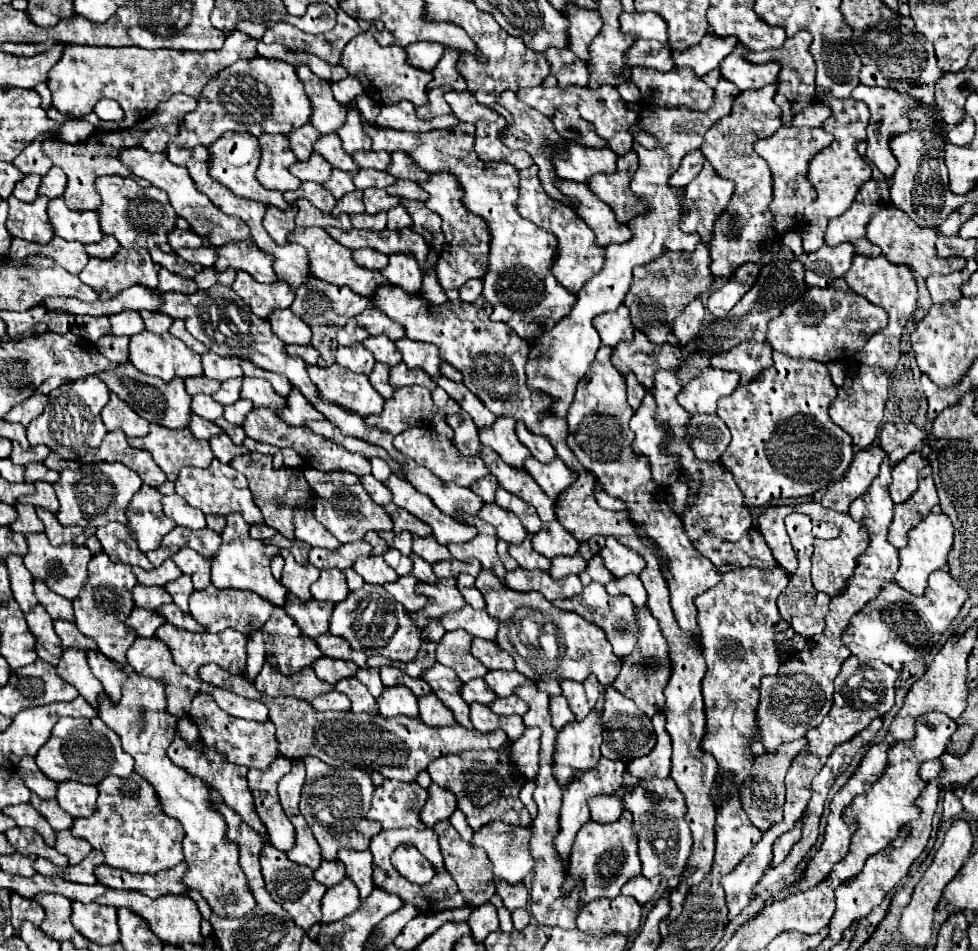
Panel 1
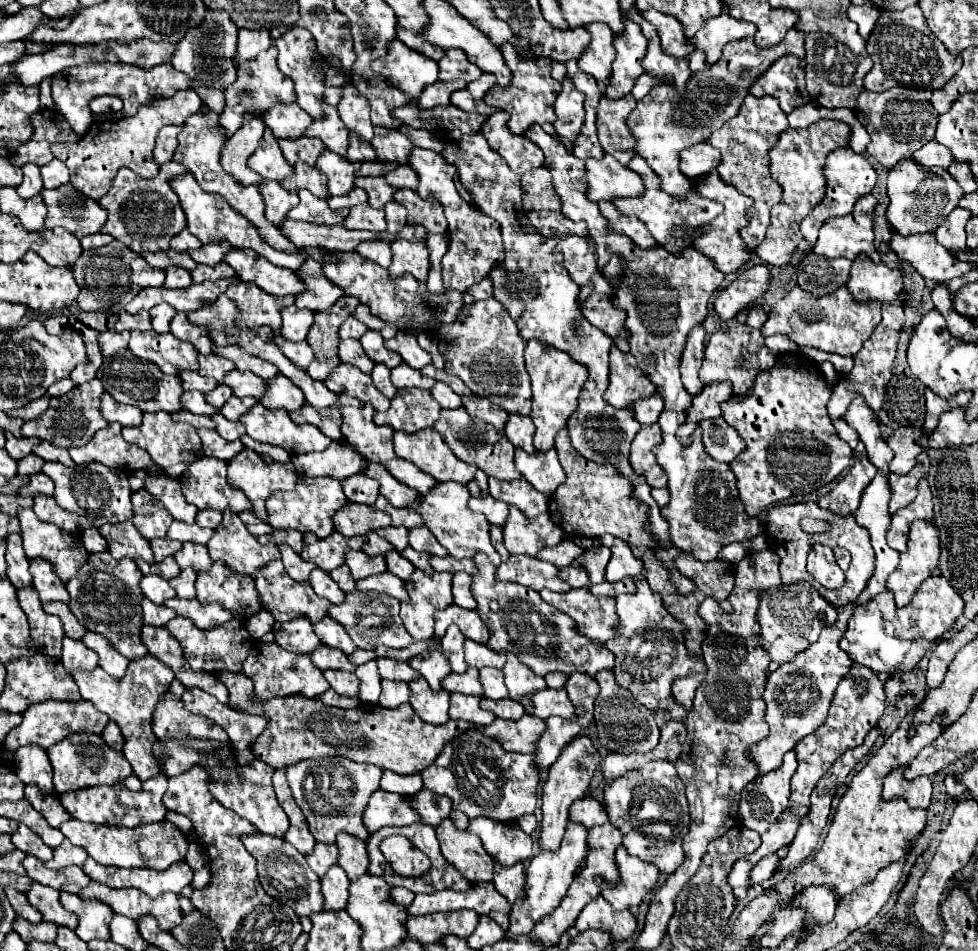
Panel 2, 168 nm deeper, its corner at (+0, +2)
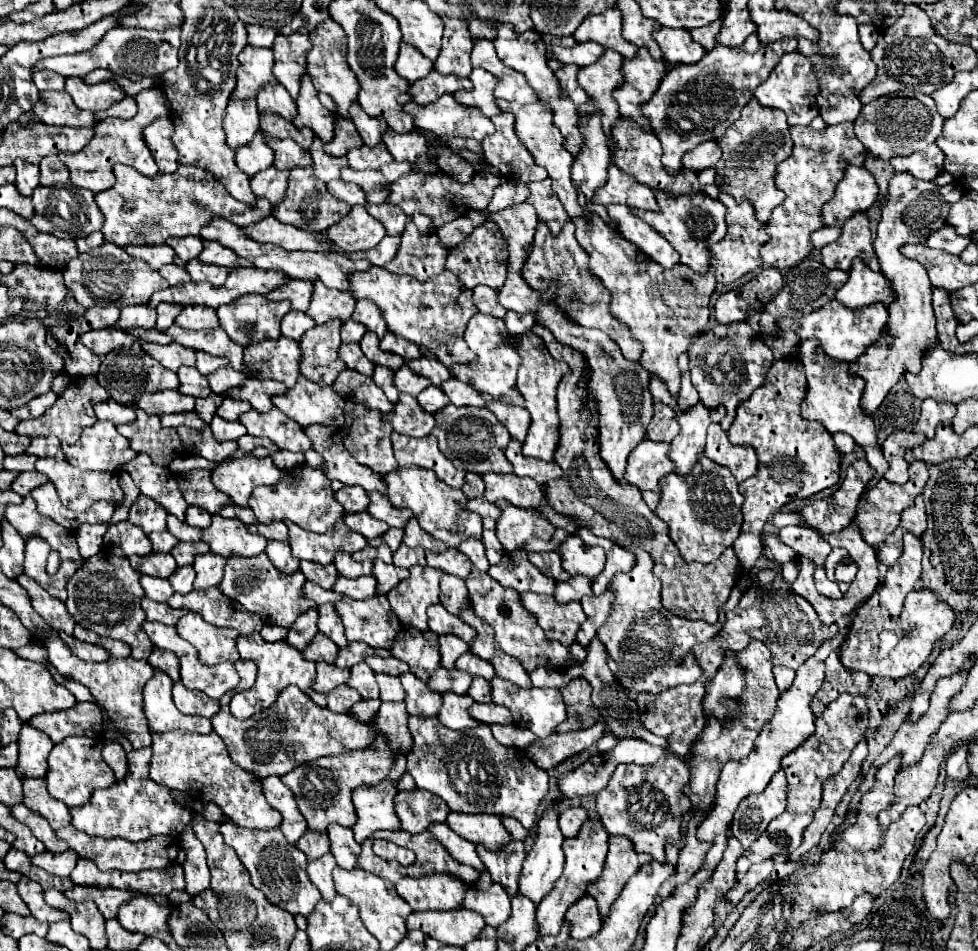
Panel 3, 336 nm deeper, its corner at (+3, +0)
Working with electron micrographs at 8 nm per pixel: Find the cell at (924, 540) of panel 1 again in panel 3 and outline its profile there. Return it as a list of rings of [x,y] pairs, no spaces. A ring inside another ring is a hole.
[[[912,533],[904,535],[904,551],[900,559],[888,567],[884,581],[878,587],[880,605],[888,609],[890,617],[898,617],[904,597],[918,585],[922,573],[922,541]]]

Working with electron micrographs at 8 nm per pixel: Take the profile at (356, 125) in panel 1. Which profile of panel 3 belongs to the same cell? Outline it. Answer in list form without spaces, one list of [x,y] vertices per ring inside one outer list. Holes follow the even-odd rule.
[[[330,17],[310,31],[310,43],[312,43],[312,49],[306,57],[308,75],[312,77],[312,83],[318,91],[328,93],[336,101],[338,105],[336,115],[342,115],[348,119],[348,107],[356,101],[356,91],[360,89],[360,85],[356,83],[356,77],[352,75],[352,69],[348,67],[348,61],[346,61],[346,35],[342,27]]]

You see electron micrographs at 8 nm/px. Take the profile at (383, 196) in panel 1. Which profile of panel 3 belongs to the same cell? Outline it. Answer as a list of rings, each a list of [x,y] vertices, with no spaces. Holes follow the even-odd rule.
[[[348,167],[342,169],[341,178],[346,182],[362,185],[368,203],[384,203],[388,197],[388,183],[379,170],[354,171]]]

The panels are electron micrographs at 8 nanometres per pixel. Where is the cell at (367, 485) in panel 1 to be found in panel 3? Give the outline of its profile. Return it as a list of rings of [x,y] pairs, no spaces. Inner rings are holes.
[[[344,485],[340,491],[334,493],[336,501],[344,507],[346,513],[360,513],[360,511],[366,511],[368,509],[368,493],[362,489],[362,487],[348,487]]]

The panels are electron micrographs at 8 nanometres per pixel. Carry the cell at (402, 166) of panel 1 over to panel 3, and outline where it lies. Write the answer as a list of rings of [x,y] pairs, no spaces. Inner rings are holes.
[[[352,103],[352,107],[348,109],[348,113],[350,113],[352,123],[356,125],[356,131],[360,133],[360,137],[364,139],[364,143],[366,143],[368,147],[374,147],[376,143],[382,141],[380,135],[384,133],[384,127],[388,127],[388,125],[384,123],[384,119],[366,115],[358,103]]]

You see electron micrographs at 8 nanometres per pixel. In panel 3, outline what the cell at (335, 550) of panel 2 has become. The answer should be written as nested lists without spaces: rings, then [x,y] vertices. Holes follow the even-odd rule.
[[[338,519],[334,527],[326,533],[318,535],[312,531],[304,531],[298,525],[284,521],[288,527],[288,543],[292,547],[292,555],[296,559],[314,561],[320,565],[330,565],[338,551],[360,551],[368,545],[368,541],[356,531],[348,529],[344,519]]]

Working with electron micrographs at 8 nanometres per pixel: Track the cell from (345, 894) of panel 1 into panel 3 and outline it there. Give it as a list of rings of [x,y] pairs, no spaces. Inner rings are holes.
[[[326,853],[320,859],[308,861],[308,867],[306,867],[308,879],[318,887],[318,891],[322,893],[324,899],[336,897],[336,889],[334,889],[334,881],[332,881],[334,867],[336,867],[336,859],[332,853]]]

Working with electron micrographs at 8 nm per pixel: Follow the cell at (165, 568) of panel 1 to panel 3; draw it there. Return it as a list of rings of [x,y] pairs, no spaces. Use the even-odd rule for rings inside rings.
[[[150,553],[150,555],[132,555],[128,557],[136,571],[153,577],[169,577],[176,571],[176,561],[170,553]]]

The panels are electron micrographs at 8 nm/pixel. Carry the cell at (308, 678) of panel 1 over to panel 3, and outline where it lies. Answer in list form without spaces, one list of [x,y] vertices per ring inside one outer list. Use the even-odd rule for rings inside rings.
[[[256,633],[256,635],[240,635],[238,637],[238,651],[240,651],[242,659],[252,659],[258,665],[256,683],[248,691],[234,693],[234,697],[232,697],[230,711],[238,719],[248,719],[258,711],[268,709],[276,701],[278,693],[288,685],[296,685],[302,691],[308,691],[310,683],[312,683],[312,677],[316,675],[316,665],[312,661],[306,661],[302,657],[302,653],[296,651],[288,641],[268,643],[266,639],[262,639],[260,633]]]

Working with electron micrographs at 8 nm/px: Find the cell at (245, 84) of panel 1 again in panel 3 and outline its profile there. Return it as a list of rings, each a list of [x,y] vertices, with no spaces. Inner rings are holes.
[[[246,45],[238,57],[238,85],[232,93],[234,99],[248,99],[256,97],[256,91],[264,87],[266,83],[276,83],[272,75],[272,63],[274,55],[272,49],[258,49],[252,45]]]

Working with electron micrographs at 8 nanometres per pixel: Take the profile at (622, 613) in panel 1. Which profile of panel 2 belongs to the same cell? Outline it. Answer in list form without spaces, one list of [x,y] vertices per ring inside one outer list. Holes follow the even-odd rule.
[[[589,587],[571,589],[567,593],[543,589],[539,595],[549,605],[555,605],[555,609],[571,615],[579,625],[579,633],[603,643],[619,637],[619,615],[613,597],[595,597]]]

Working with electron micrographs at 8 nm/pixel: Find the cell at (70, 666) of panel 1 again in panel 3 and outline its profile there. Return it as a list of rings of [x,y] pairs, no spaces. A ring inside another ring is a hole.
[[[60,631],[58,635],[60,635],[60,639],[62,639],[70,649],[72,649],[72,653],[78,655],[80,659],[84,659],[84,661],[104,661],[104,659],[110,657],[108,651],[106,651],[104,647],[100,647],[100,645],[90,645],[90,643],[78,641],[76,637],[66,635],[64,631]]]

